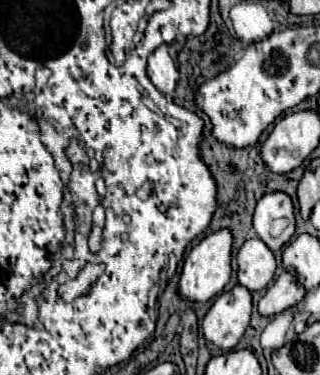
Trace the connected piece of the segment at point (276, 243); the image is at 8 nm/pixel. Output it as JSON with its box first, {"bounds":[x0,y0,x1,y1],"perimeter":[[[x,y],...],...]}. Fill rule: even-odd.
{"bounds":[253,192,295,250],"perimeter":[[[271,192],[265,194],[257,206],[255,206],[255,214],[253,214],[253,228],[257,232],[257,236],[271,248],[271,250],[279,250],[285,242],[291,240],[293,232],[295,232],[295,218],[293,218],[293,204],[291,198],[283,192]],[[277,218],[287,218],[289,224],[283,230],[283,234],[279,238],[271,238],[269,236],[269,226],[273,220]]]}

